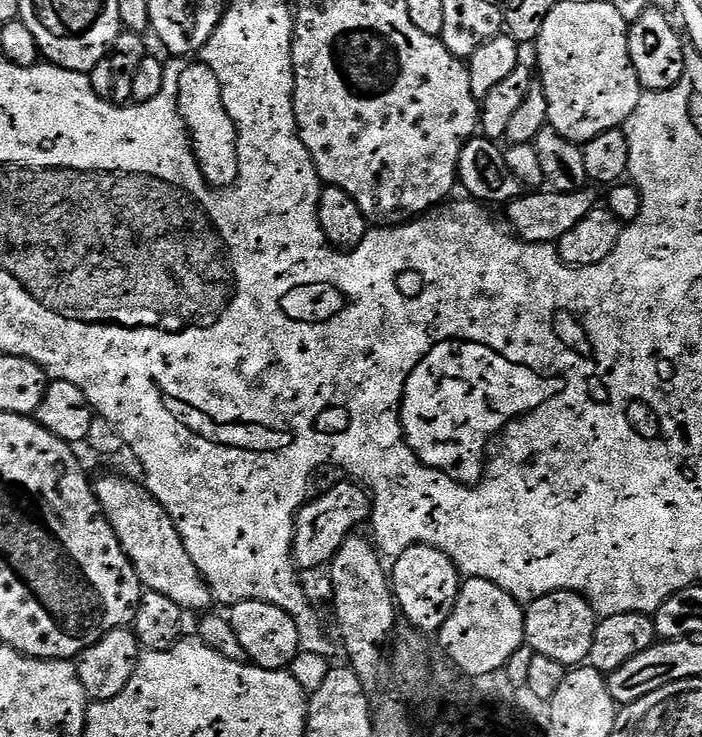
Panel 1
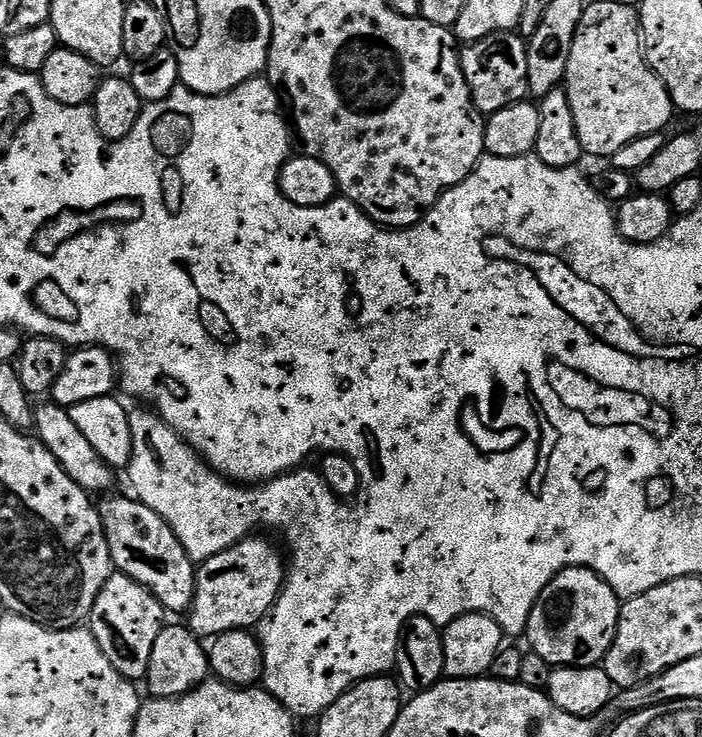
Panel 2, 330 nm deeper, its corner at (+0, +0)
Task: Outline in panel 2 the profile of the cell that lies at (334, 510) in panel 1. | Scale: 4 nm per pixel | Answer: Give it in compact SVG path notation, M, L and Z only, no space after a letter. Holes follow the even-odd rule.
M253 534L197 567L196 593L186 613L187 627L197 636L215 638L224 632L255 629L276 605L284 588L286 560L279 547L260 536Z

